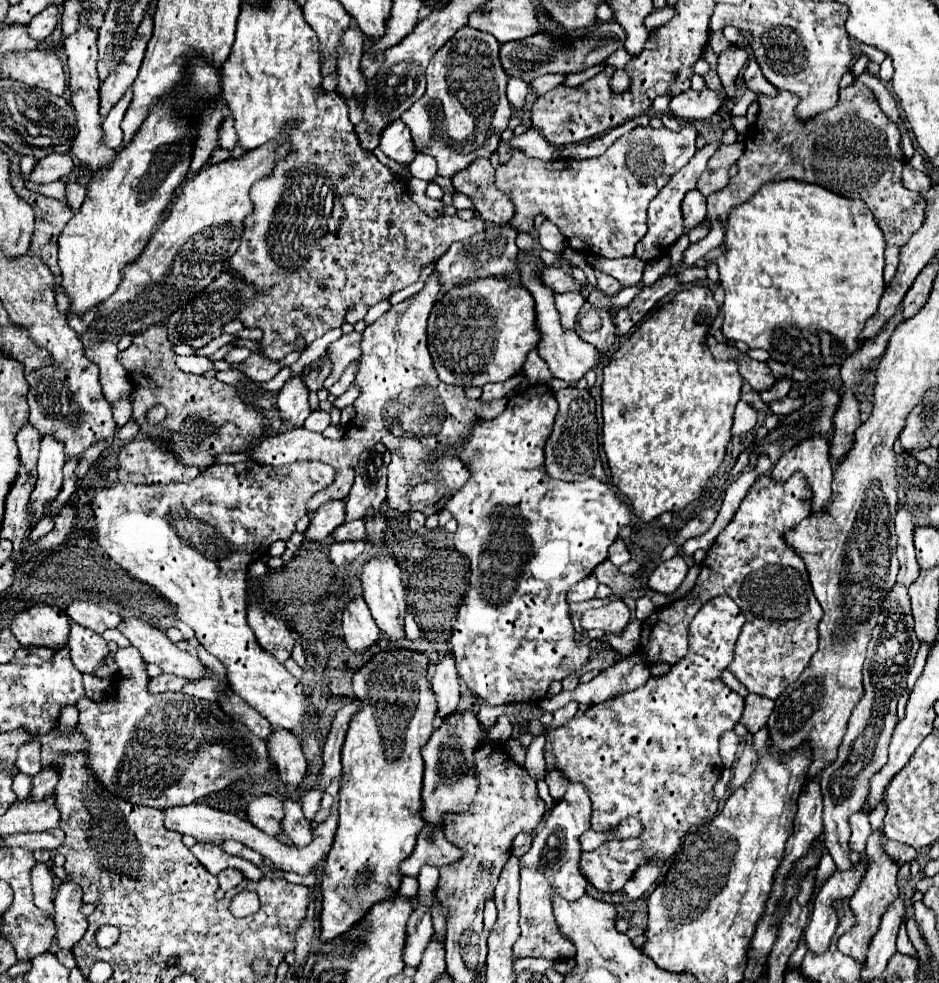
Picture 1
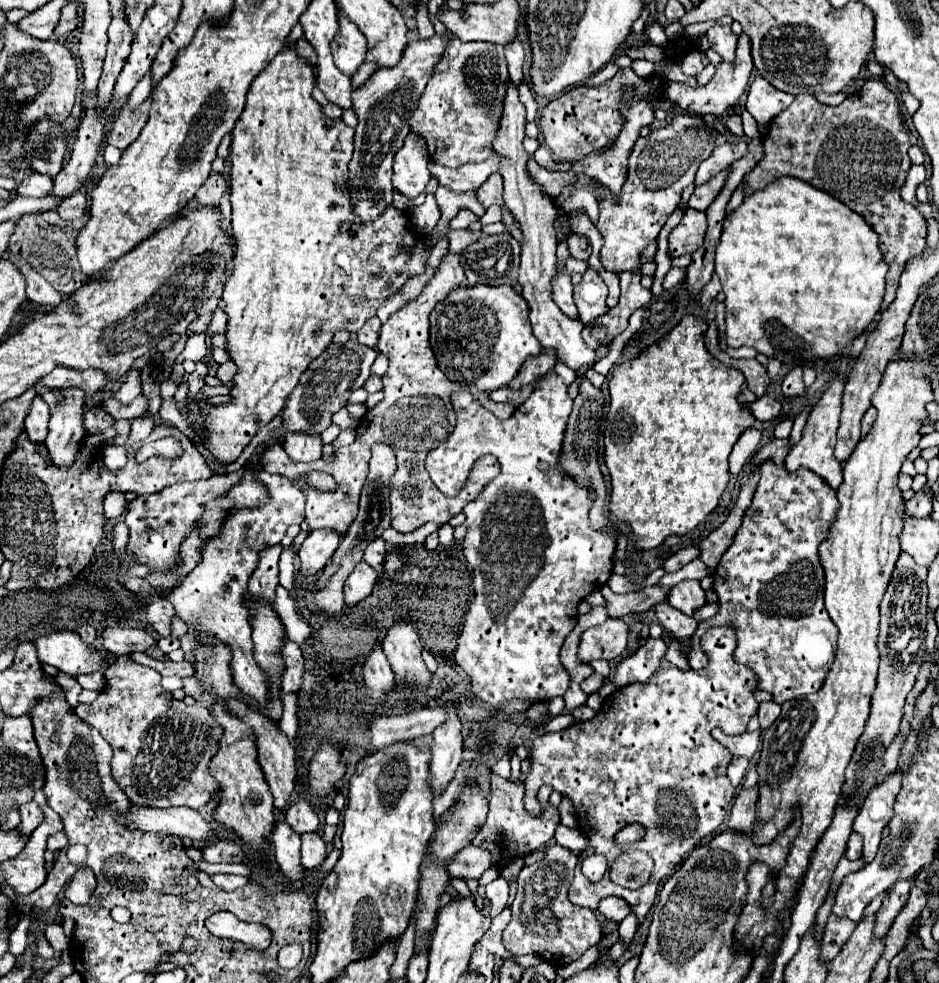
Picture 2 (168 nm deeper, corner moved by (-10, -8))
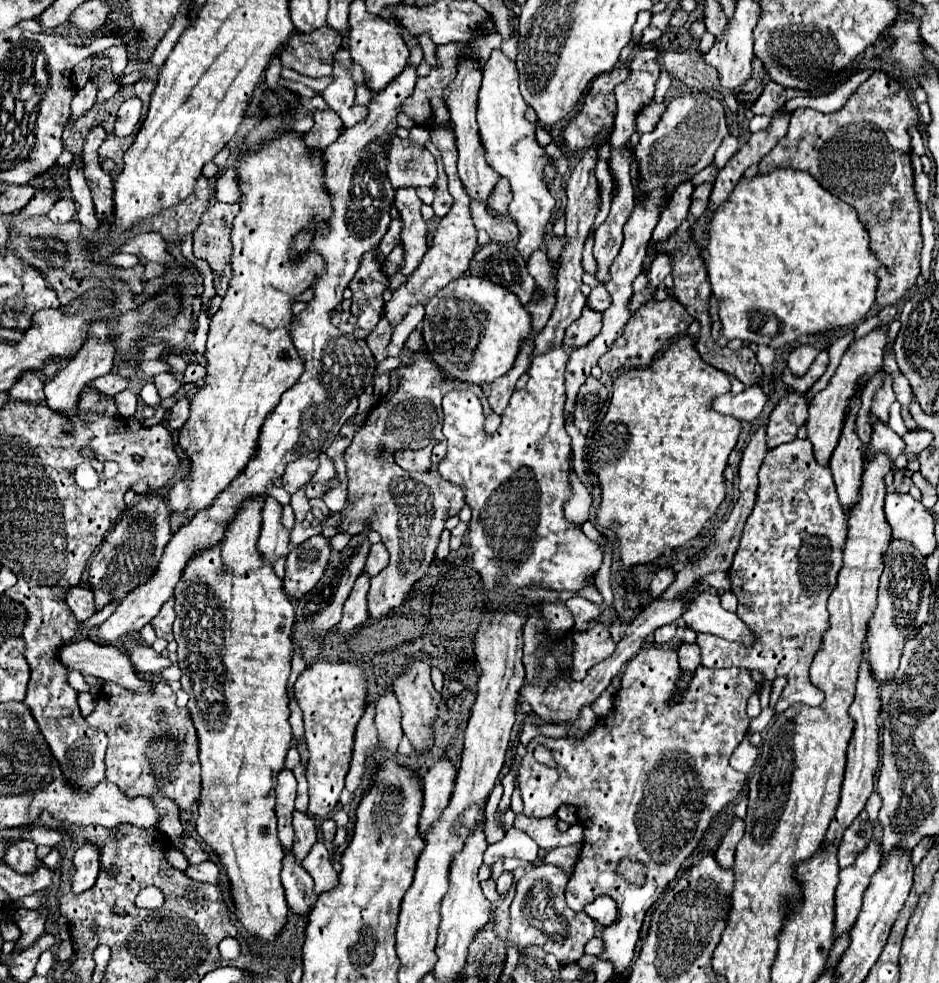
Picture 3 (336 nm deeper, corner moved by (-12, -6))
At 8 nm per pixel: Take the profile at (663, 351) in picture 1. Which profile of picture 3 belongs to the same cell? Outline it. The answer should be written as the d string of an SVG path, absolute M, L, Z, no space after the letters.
M680 336L676 340L676 344L672 344L660 358L656 358L650 364L650 368L646 368L646 370L630 370L626 374L620 374L614 380L608 412L606 412L606 416L602 418L602 422L598 424L598 428L594 430L592 438L586 444L586 462L588 462L588 472L598 478L598 486L600 486L600 492L602 492L600 494L600 506L598 506L598 510L594 514L594 522L598 524L598 528L610 530L618 538L618 542L620 542L620 560L622 560L624 568L630 568L634 564L648 564L654 558L662 556L666 548L674 550L674 548L680 548L682 544L686 544L688 540L692 540L702 530L702 526L706 524L706 520L716 512L716 508L720 506L720 502L724 500L724 496L726 496L726 484L724 484L722 474L724 474L724 468L728 464L728 456L734 450L736 440L738 440L740 430L742 430L740 420L736 420L732 416L718 414L712 408L712 398L718 396L718 394L726 394L726 392L730 392L730 378L728 378L728 374L724 374L724 372L716 370L714 366L706 364L698 356L698 352L694 350L692 340L688 336Z

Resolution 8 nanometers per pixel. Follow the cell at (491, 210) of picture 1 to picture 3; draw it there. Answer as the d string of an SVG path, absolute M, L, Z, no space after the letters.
M500 178L500 182L496 184L496 188L494 188L494 192L492 192L490 200L488 200L488 208L492 208L492 210L496 210L498 214L506 216L510 200L512 200L512 192L510 192L510 188L508 188L508 180Z

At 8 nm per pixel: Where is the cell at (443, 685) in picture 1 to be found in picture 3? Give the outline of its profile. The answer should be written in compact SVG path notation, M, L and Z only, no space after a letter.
M444 756L434 760L432 768L424 776L424 786L422 786L424 802L422 802L420 822L418 822L418 832L422 838L426 838L428 828L432 828L436 820L440 820L444 808L448 806L454 780L456 780L456 766Z

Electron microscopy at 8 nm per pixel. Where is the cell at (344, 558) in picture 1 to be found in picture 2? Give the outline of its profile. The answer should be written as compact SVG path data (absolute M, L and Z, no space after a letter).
M364 560L358 562L354 572L344 582L344 600L346 600L346 604L352 606L352 604L360 602L362 598L366 598L372 592L376 580L378 580L378 572L370 564L366 564Z

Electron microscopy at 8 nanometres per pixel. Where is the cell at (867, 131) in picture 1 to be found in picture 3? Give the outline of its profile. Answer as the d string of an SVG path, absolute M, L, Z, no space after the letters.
M876 70L866 82L862 82L856 92L848 98L848 102L838 110L838 112L832 112L832 114L822 114L818 110L812 110L812 108L798 108L792 112L792 118L790 118L790 128L788 128L788 134L760 160L760 174L768 174L772 172L774 168L794 168L794 170L806 170L810 172L828 192L832 192L834 196L838 196L840 200L844 200L846 204L850 204L852 208L856 208L858 212L858 218L860 222L864 224L866 232L870 234L870 250L872 254L880 260L880 268L876 270L876 276L878 276L878 286L876 286L876 304L880 308L884 306L892 306L896 302L900 302L900 298L916 284L916 278L920 274L920 252L922 252L922 234L920 234L920 206L918 206L918 200L916 200L916 188L914 188L914 170L912 170L912 162L910 162L910 134L908 134L908 128L910 126L918 126L920 118L918 118L918 112L916 112L916 106L912 104L912 98L910 98L910 92L906 90L904 84L896 82L892 76L888 76L884 70Z

